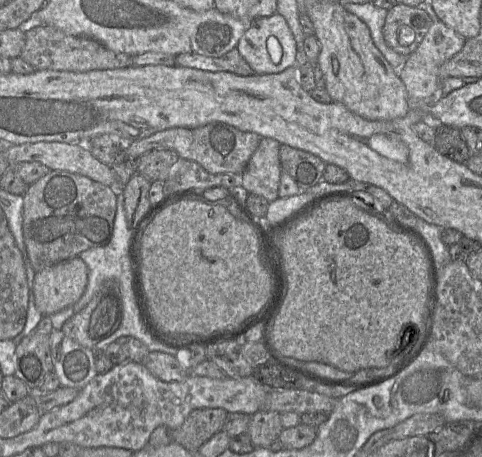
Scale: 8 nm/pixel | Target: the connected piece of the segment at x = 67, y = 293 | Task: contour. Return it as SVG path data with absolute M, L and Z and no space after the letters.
M79 257L36 272L33 292L39 312L50 316L73 306L86 290L88 273L86 263Z

